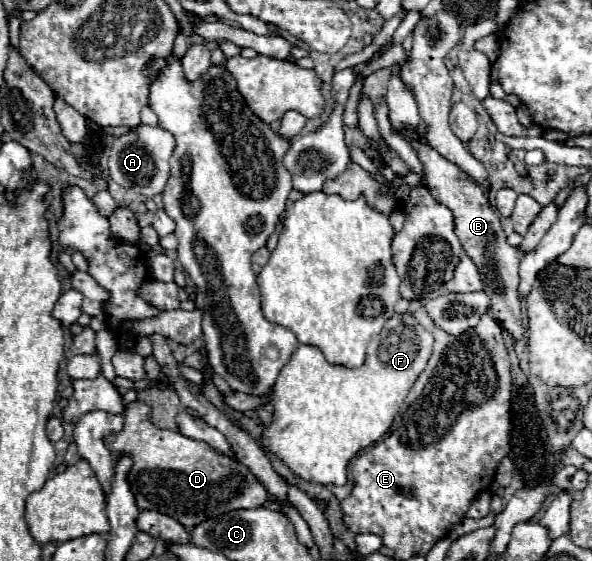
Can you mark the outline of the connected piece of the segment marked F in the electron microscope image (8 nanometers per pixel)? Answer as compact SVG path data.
M394 314L384 324L382 332L374 336L368 344L366 362L360 368L346 368L340 364L330 364L320 348L310 344L300 344L292 354L288 364L280 370L280 376L274 386L274 422L264 428L264 446L272 450L294 474L304 480L318 484L346 484L346 466L348 462L366 446L382 438L392 426L394 416L400 410L400 404L408 396L412 384L426 368L426 362L432 354L434 336L422 328L412 314Z

